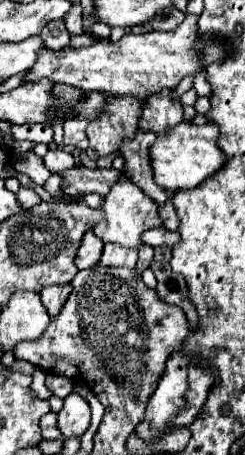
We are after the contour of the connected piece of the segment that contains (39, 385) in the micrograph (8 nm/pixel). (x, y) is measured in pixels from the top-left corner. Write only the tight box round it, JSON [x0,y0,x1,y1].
[31,368,51,400]

